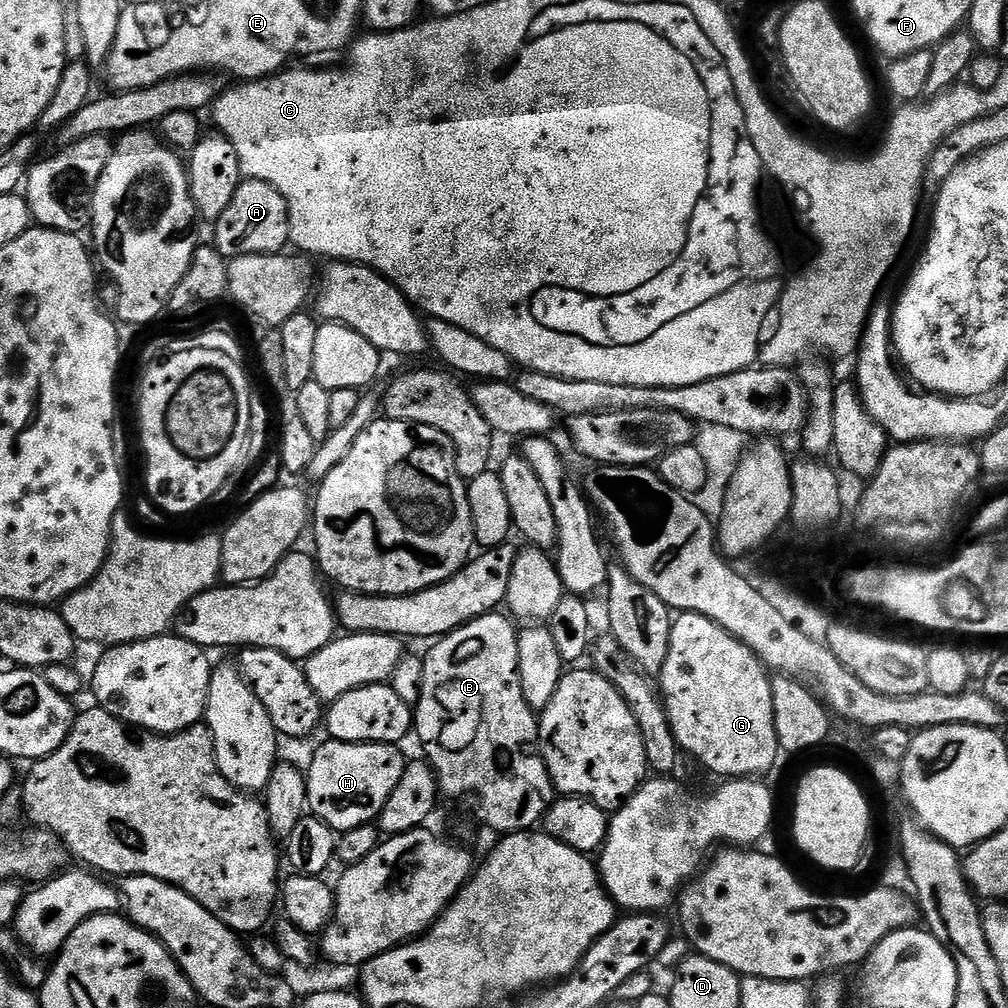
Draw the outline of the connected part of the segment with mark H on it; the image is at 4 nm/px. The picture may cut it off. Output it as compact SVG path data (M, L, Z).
M325 739L319 745L314 760L306 772L308 782L307 811L326 822L338 834L371 824L379 817L386 798L394 794L406 756L394 744L347 744L341 740Z

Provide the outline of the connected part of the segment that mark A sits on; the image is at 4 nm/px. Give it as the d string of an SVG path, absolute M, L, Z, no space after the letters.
M241 179L238 190L234 190L234 198L230 198L230 206L222 210L222 214L214 222L214 228L214 246L225 258L250 254L275 256L283 253L290 244L286 198L282 198L282 194L278 194L278 190L274 190L274 186L266 182Z

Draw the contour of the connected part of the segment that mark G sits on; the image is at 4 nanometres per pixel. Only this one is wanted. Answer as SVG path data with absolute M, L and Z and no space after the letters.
M681 612L672 621L670 654L658 677L658 691L676 743L720 778L760 778L782 756L774 730L774 698L769 669L738 638L697 612Z

